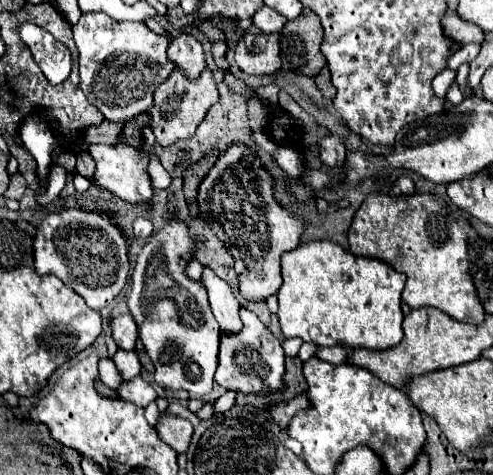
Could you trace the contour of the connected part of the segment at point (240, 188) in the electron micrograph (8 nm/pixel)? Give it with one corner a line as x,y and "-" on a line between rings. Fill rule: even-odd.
241,145
229,147
199,185
199,215
225,243
231,255
243,259
247,271
239,275
239,291
249,301
265,301
277,293
281,283
281,255
295,249
305,231
301,219
277,205
271,185
271,177
263,171
251,147

